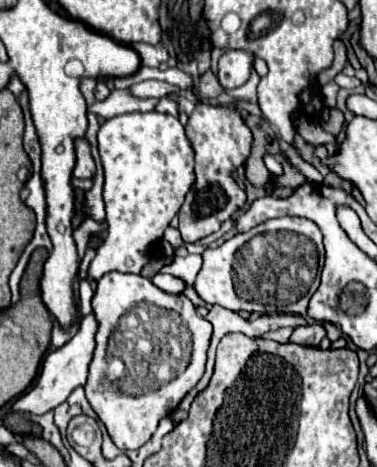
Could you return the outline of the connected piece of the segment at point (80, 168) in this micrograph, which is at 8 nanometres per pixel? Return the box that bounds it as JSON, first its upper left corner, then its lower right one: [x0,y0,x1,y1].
[73,139,95,179]

